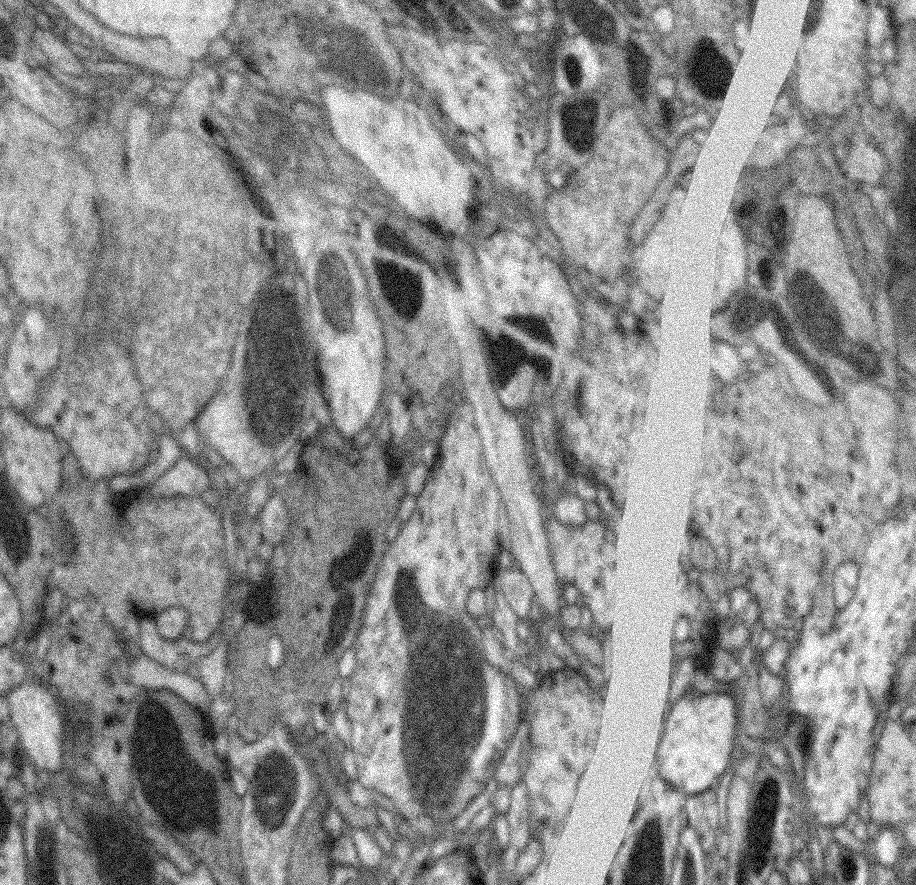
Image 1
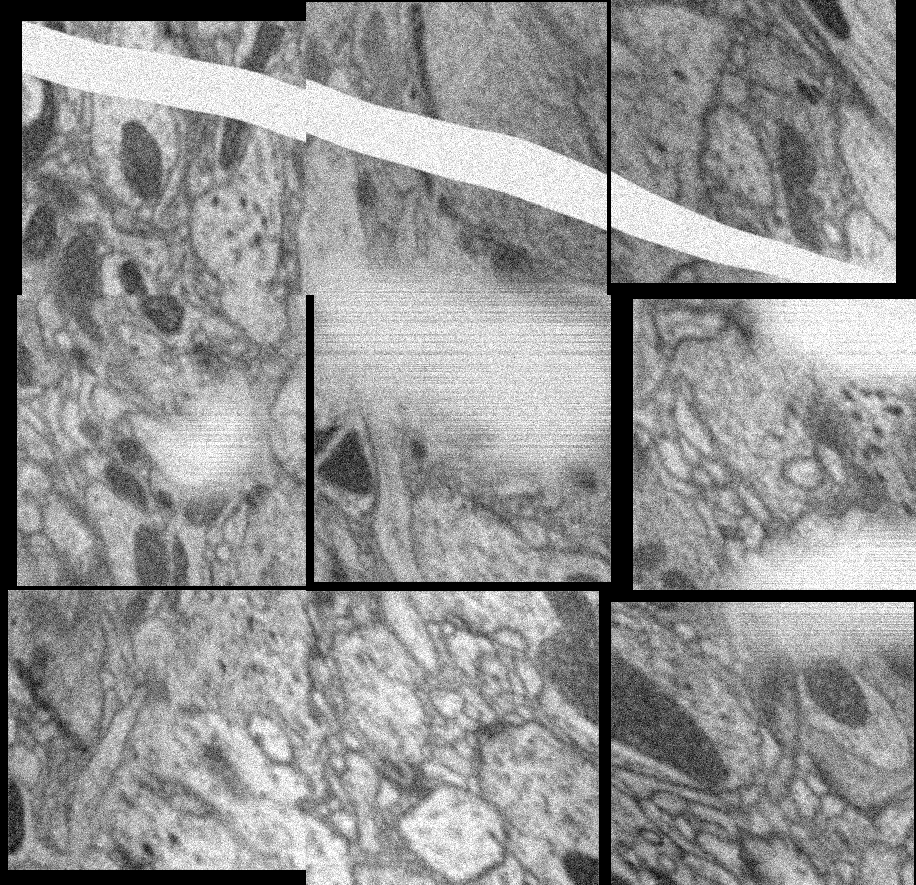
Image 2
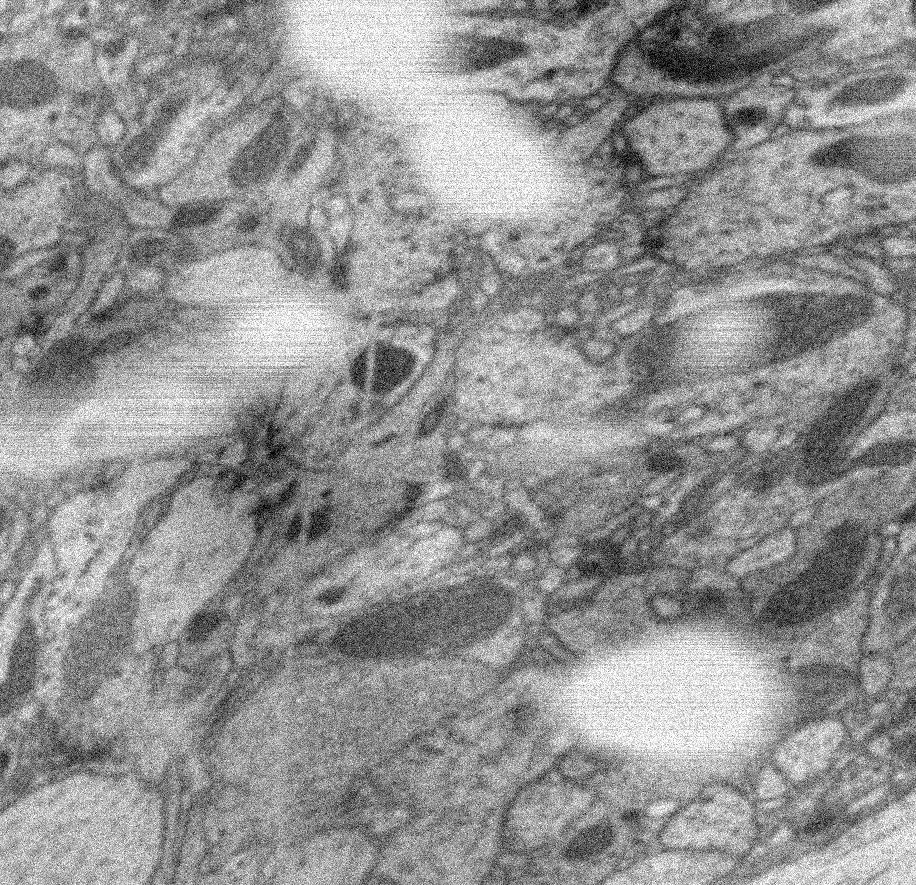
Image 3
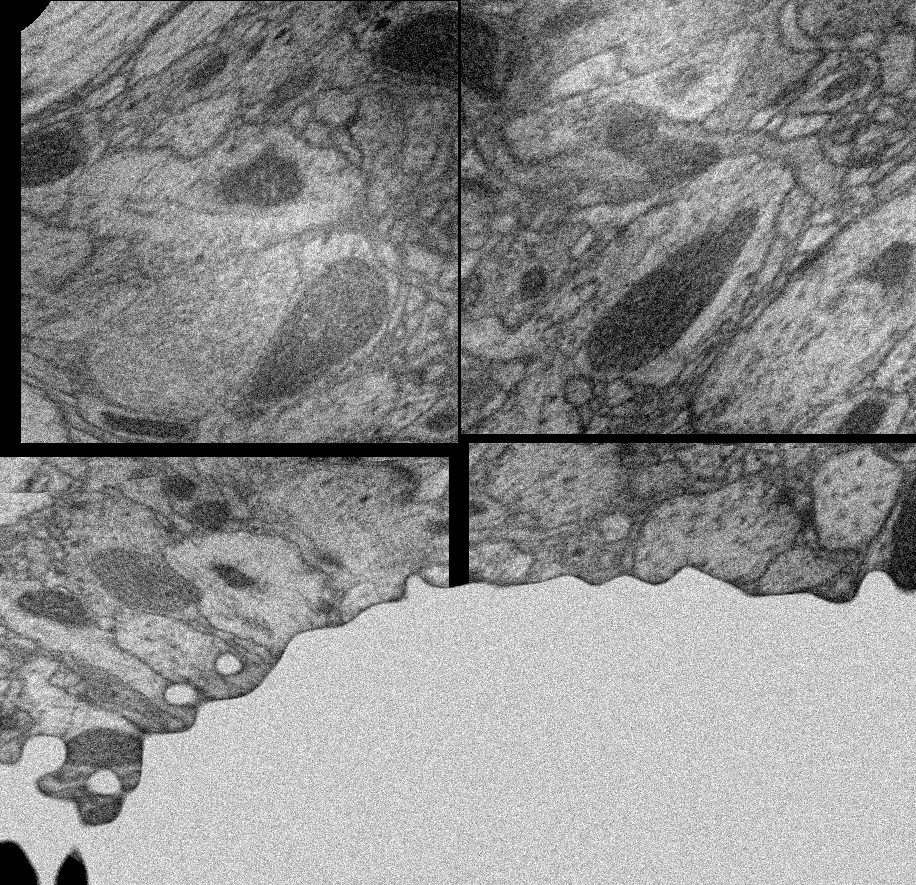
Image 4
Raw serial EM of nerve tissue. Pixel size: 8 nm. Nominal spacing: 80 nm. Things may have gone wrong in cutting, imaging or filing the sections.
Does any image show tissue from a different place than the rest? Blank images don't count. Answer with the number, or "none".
none

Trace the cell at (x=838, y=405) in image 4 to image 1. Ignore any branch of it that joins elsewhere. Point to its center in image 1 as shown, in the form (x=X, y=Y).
(x=702, y=813)

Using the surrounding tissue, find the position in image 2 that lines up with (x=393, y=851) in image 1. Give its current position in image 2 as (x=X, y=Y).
(x=789, y=810)

